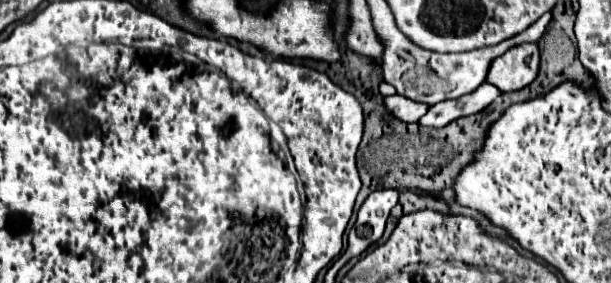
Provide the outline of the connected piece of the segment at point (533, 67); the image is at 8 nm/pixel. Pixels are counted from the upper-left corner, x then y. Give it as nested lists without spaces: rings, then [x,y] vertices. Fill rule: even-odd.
[[[520,44],[506,54],[492,60],[486,82],[494,84],[500,92],[514,92],[528,86],[538,74],[538,46]]]

